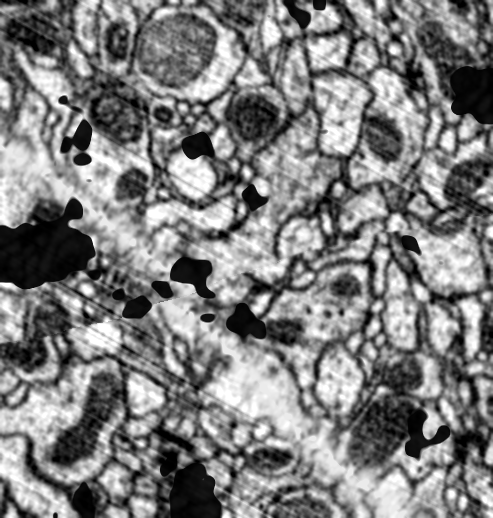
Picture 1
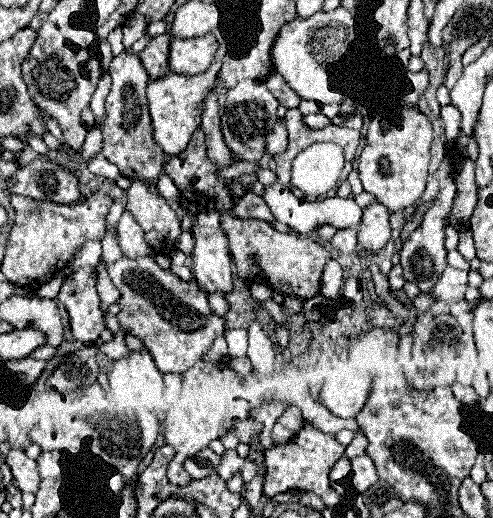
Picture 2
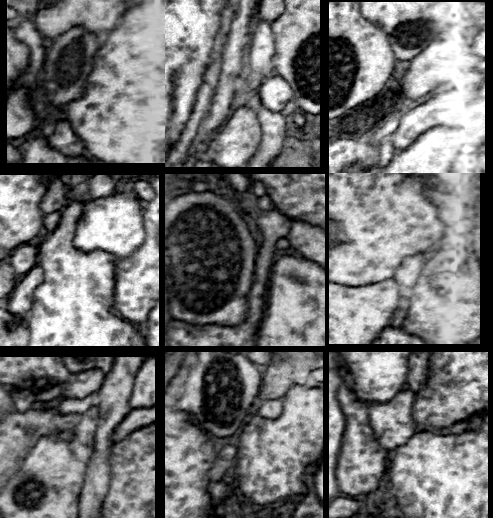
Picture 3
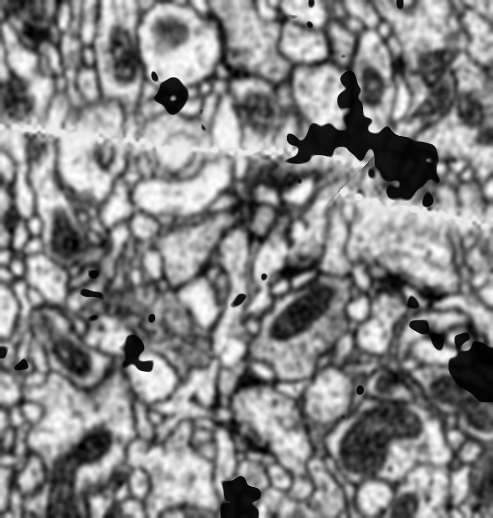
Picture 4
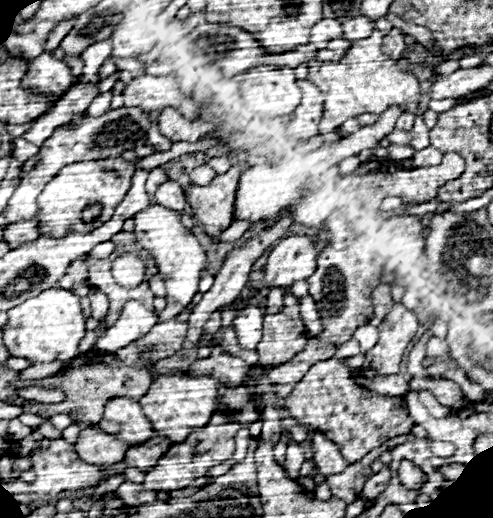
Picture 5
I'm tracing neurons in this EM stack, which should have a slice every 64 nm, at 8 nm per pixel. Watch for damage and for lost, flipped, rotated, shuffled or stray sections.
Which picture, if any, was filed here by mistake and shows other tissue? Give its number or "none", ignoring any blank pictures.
3

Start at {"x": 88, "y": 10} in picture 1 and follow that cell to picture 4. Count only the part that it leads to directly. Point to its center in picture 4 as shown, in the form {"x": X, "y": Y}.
{"x": 88, "y": 24}

